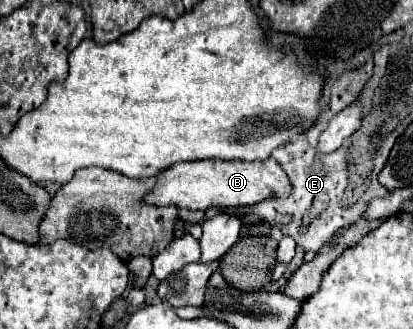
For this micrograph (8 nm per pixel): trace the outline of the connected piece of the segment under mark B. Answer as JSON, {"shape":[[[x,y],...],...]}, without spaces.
{"shape":[[[274,158],[262,160],[262,162],[226,162],[226,160],[198,160],[198,162],[178,162],[172,168],[164,170],[156,178],[156,186],[146,194],[146,202],[158,204],[158,206],[178,206],[178,208],[188,208],[188,210],[208,210],[212,206],[216,208],[236,208],[236,206],[252,206],[258,204],[266,198],[286,198],[292,192],[292,184],[286,176],[286,172],[280,168],[280,164]]]}

